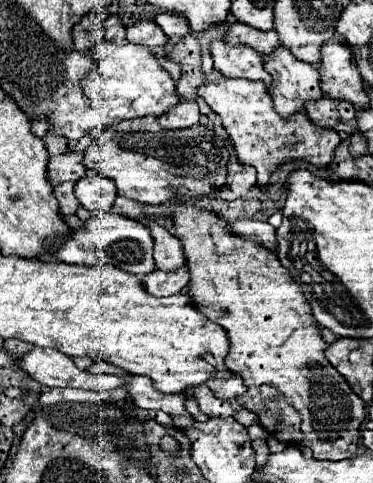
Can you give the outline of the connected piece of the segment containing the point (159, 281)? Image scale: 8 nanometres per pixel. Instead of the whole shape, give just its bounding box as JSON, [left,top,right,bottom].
[142,264,190,296]

